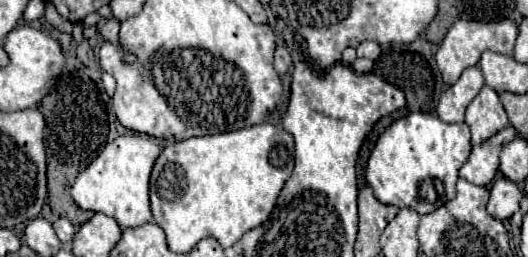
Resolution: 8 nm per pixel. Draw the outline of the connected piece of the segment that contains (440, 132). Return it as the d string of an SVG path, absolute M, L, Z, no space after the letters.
M413 112L395 120L377 140L365 178L375 196L383 204L413 208L419 214L429 214L455 198L455 182L459 168L471 154L471 134L465 122L447 124L433 114Z

